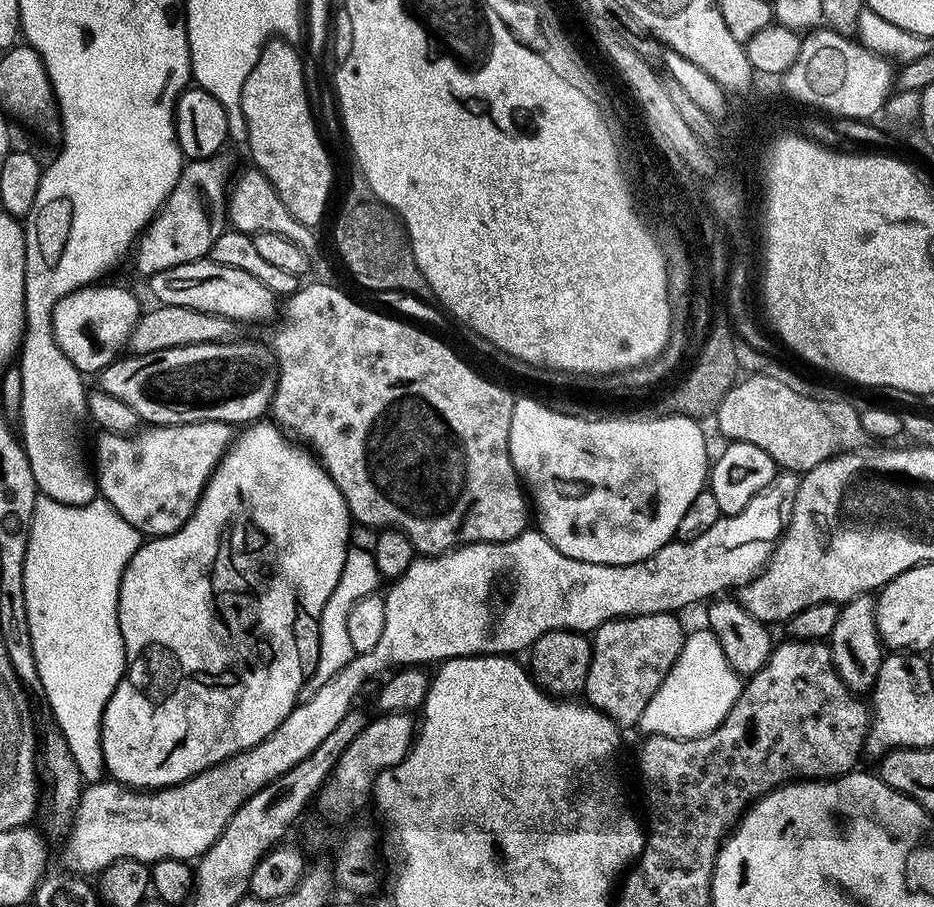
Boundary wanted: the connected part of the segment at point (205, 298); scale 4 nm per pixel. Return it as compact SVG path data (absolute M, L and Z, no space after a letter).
M209 258L182 262L182 266L170 266L170 270L158 270L153 276L147 277L146 284L157 305L186 306L190 310L202 310L241 325L251 320L270 319L276 312L278 302L278 296L253 274Z

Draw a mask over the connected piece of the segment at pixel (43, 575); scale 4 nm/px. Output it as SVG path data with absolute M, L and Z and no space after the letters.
M47 498L37 499L34 510L34 522L32 523L32 533L30 542L26 550L26 614L30 622L30 638L34 642L34 662L38 666L38 678L40 679L39 691L44 692L48 699L48 708L52 711L55 727L66 738L66 746L70 746L70 754L78 762L84 760L103 761L102 742L100 741L100 723L104 717L104 707L106 702L114 694L114 690L119 686L121 680L126 676L126 661L124 658L124 643L122 634L118 626L118 590L120 589L120 579L130 562L130 558L137 552L142 543L142 537L136 528L130 526L124 518L114 511L102 498L92 500L88 504L80 507L66 506L62 502L54 502Z

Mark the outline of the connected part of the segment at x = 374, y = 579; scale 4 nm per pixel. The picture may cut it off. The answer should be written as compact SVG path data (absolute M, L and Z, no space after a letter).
M349 547L346 562L343 563L342 574L339 575L338 585L334 586L334 591L330 598L326 600L322 614L317 619L318 624L318 666L316 668L316 682L323 683L330 679L349 663L355 656L353 642L350 640L349 632L349 612L357 602L366 596L373 595L379 588L382 577L377 570L377 564L369 549Z

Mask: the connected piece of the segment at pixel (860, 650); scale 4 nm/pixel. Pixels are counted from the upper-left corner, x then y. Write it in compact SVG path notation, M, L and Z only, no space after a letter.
M863 594L845 603L839 609L834 630L827 636L826 643L832 655L834 670L845 686L854 694L871 693L886 655L886 648L876 625L875 599L871 595Z

